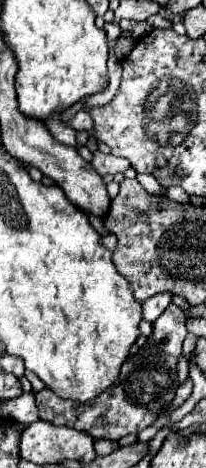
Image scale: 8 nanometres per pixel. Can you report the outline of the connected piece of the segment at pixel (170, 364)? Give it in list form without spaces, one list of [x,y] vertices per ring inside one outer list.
[[[171,303],[161,317],[153,323],[153,333],[147,339],[145,347],[133,357],[127,357],[121,365],[119,383],[91,399],[89,403],[77,403],[73,399],[61,399],[51,389],[35,393],[39,419],[45,419],[53,425],[67,425],[79,431],[87,431],[91,437],[119,441],[129,433],[141,433],[145,427],[153,425],[159,413],[173,401],[175,391],[179,389],[177,379],[177,361],[181,355],[183,339],[187,337],[187,317],[185,313]]]

